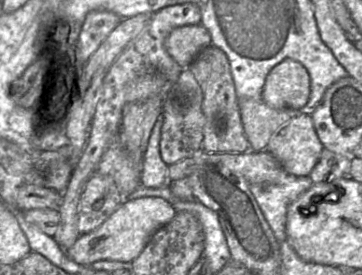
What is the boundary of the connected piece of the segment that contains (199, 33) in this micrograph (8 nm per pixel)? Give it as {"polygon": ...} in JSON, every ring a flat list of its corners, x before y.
{"polygon":[[202,24,177,27,165,40,167,52,182,68,189,67,198,54,211,45,210,33]]}

